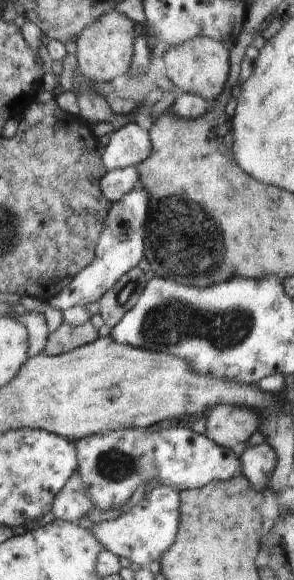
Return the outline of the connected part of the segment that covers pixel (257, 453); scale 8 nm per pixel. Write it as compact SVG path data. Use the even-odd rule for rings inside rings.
M266 442L244 448L239 454L240 470L252 486L266 490L271 484L271 474L277 465L277 454Z

